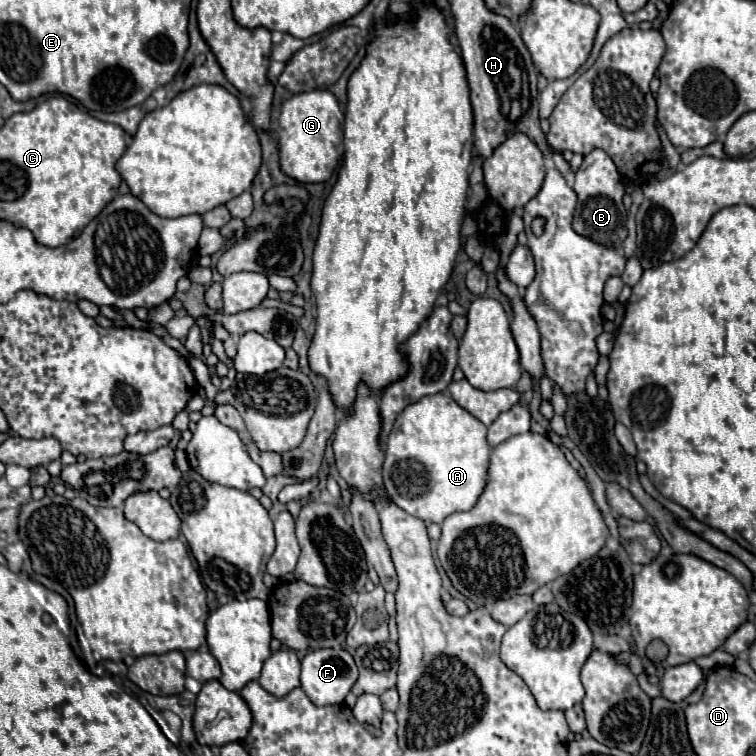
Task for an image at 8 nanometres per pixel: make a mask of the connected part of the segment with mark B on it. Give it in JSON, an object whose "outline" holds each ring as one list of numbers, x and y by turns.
{"outline":[[591,151,589,155,583,157,583,165,575,173,575,185,573,191,577,193,577,209,573,217,573,229,607,247,621,249,623,241,627,239,627,225,625,225,625,207,623,207,623,195,625,195,625,185,617,173,615,163,605,151]]}

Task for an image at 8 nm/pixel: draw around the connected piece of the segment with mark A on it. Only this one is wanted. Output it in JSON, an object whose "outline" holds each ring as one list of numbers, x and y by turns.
{"outline":[[435,393,407,405,387,439,381,467,387,495,413,517,427,523,441,523,457,511,469,511,487,479,491,447,485,439,487,427,469,411,463,411,447,393]]}

